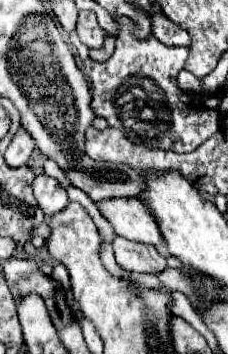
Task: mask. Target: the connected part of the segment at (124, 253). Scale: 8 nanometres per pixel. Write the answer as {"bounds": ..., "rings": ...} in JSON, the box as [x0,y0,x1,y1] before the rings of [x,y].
{"bounds":[115,237,165,273],"rings":[[[115,237],[115,259],[125,271],[135,273],[161,273],[165,265],[165,255],[161,255],[153,245],[133,243],[123,237]]]}

